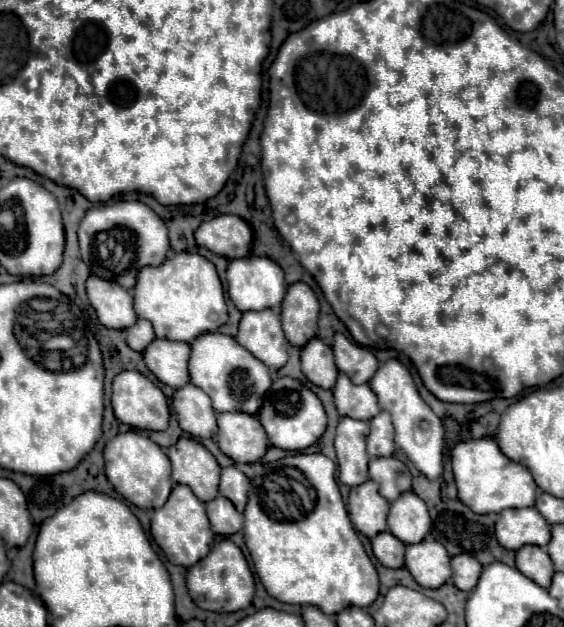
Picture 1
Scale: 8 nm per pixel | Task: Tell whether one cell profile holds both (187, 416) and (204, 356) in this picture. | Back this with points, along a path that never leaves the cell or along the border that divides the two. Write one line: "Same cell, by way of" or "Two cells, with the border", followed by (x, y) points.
Two cells, with the border (189, 383), (195, 384), (196, 386), (198, 386), (198, 388), (201, 388), (211, 398), (211, 403), (213, 403), (214, 410), (217, 413)

